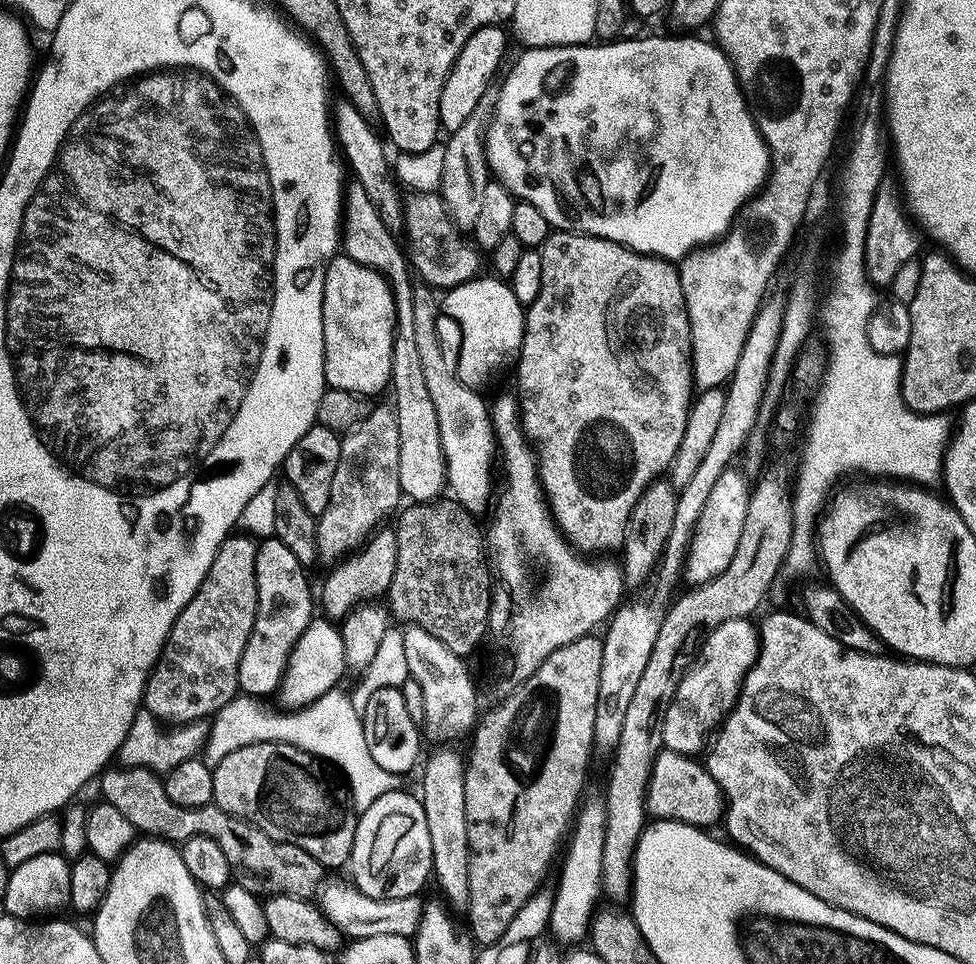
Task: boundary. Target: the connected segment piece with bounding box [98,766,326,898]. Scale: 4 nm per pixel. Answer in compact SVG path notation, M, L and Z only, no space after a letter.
M112 766L99 777L99 784L103 803L112 804L145 837L163 838L177 846L199 836L213 839L230 862L233 881L260 898L308 894L325 875L326 869L306 850L270 838L255 824L226 814L215 802L196 809L175 805L167 796L165 781L150 769Z

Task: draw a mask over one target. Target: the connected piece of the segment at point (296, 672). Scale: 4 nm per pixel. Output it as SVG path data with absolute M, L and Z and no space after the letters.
M324 616L314 618L306 634L298 642L291 654L288 670L278 693L283 709L295 712L313 705L325 694L337 689L343 676L347 675L345 642L341 629Z

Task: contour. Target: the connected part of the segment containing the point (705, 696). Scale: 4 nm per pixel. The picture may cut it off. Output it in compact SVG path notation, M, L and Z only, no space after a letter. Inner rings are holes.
M751 619L726 622L726 626L718 626L718 630L714 630L704 641L694 667L685 675L678 694L672 699L672 705L664 713L662 727L665 749L682 756L699 757L710 737L736 707L744 679L748 677L749 670L756 666L760 650L760 634L757 625L752 623Z

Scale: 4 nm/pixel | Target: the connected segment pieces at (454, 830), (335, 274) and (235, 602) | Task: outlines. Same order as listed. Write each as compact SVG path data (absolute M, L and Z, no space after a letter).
M439 747L428 760L422 780L420 797L429 823L431 849L434 850L433 875L449 909L456 914L469 908L469 823L466 821L466 762L453 747Z
M345 254L337 255L328 265L328 277L324 283L324 376L329 389L337 388L369 398L389 387L398 335L396 320L392 317L392 294L394 288L383 275L372 268L365 268Z
M248 534L229 535L228 540L218 550L206 582L194 594L190 606L182 610L170 638L166 642L160 661L152 671L144 691L143 707L164 726L181 726L196 721L207 721L235 699L240 692L238 670L242 654L246 654L246 642L254 634L254 622L258 618L258 550L260 544Z

